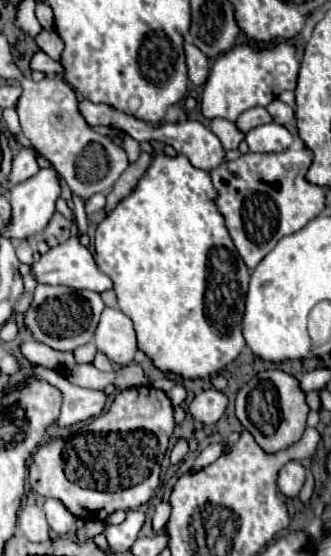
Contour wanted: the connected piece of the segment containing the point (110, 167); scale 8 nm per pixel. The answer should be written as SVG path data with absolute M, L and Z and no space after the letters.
M48 76L40 82L32 78L24 78L22 96L18 100L18 116L24 136L40 150L40 154L54 164L60 176L70 186L72 194L82 198L84 202L98 194L108 192L118 176L128 166L128 156L122 146L118 146L110 136L102 136L90 128L84 120L80 108L80 100L76 90L66 84L60 76Z

